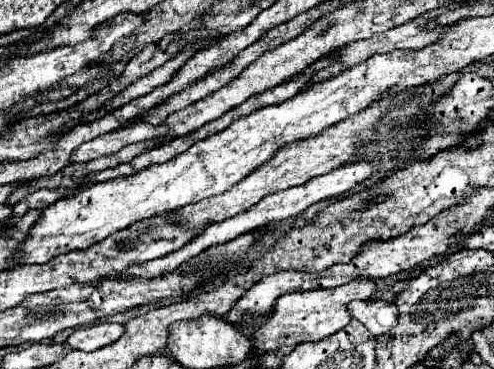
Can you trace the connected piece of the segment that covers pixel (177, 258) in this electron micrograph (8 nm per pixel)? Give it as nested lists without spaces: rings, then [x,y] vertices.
[[[355,162],[355,164],[347,164],[347,166],[343,166],[343,168],[337,168],[335,172],[329,172],[327,176],[311,178],[311,180],[307,180],[307,184],[299,184],[297,188],[287,188],[287,190],[283,190],[283,192],[269,194],[269,196],[265,196],[263,200],[259,200],[255,206],[247,208],[245,212],[241,212],[241,214],[237,214],[237,216],[233,216],[233,218],[227,218],[227,220],[223,220],[223,222],[219,222],[219,224],[207,226],[195,240],[191,240],[191,244],[187,244],[187,248],[179,248],[179,252],[171,252],[171,256],[161,256],[159,260],[151,260],[151,264],[139,264],[139,268],[127,268],[127,272],[123,272],[123,276],[159,276],[159,272],[171,272],[171,270],[179,268],[179,264],[183,264],[183,262],[189,260],[191,256],[197,256],[199,252],[203,252],[203,250],[207,250],[207,248],[211,248],[211,246],[231,242],[231,240],[235,240],[237,236],[247,234],[247,232],[253,232],[253,230],[261,228],[263,224],[271,222],[271,220],[295,218],[295,216],[299,216],[305,208],[309,208],[309,206],[315,204],[315,202],[321,202],[321,200],[339,196],[339,194],[343,194],[343,192],[349,192],[355,184],[363,182],[371,172],[373,172],[373,164],[369,164],[369,162]]]

